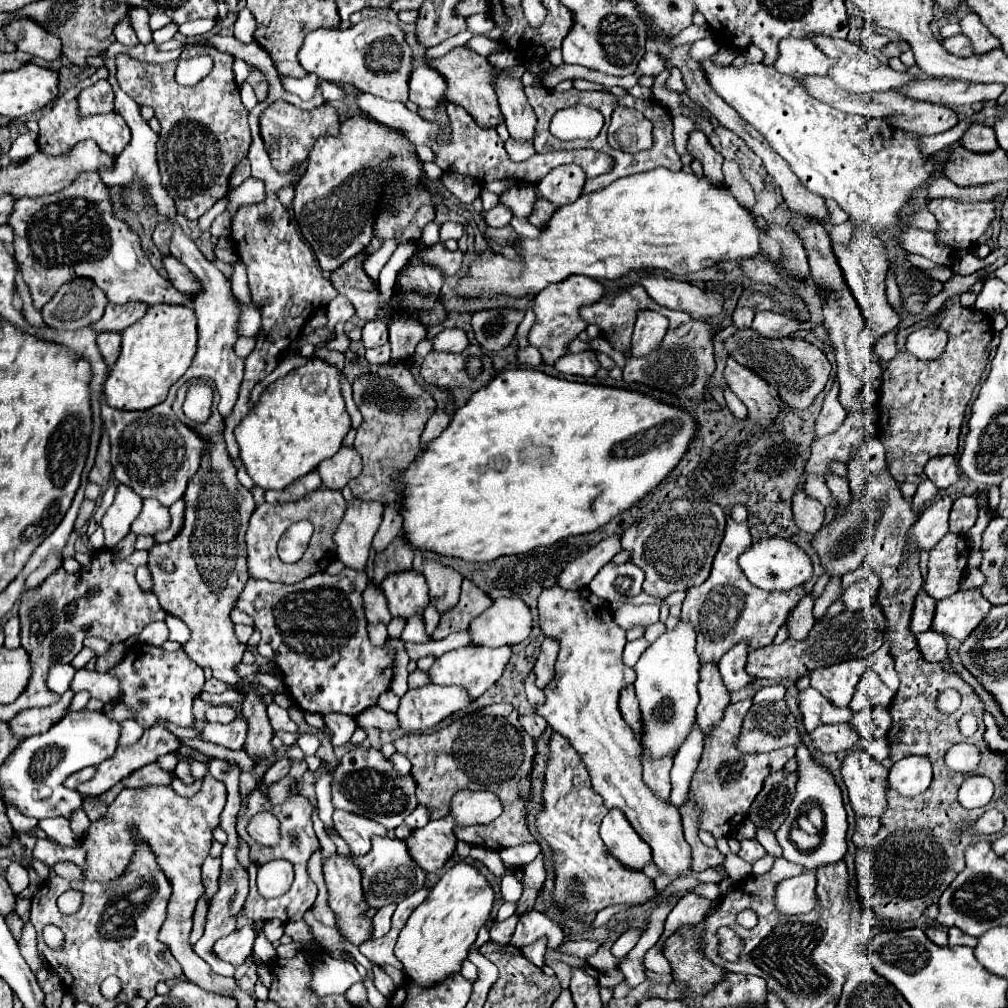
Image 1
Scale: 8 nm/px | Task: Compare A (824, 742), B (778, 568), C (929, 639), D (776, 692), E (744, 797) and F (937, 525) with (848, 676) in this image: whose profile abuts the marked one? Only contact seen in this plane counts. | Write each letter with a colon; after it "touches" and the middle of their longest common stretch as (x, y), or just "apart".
A: apart
B: apart
C: apart
D: apart
E: apart
F: apart

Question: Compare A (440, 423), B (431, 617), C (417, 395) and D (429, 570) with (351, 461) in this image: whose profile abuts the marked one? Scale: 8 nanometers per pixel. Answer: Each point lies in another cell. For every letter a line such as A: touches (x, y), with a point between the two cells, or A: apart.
A: apart
B: apart
C: touches (361, 464)
D: apart

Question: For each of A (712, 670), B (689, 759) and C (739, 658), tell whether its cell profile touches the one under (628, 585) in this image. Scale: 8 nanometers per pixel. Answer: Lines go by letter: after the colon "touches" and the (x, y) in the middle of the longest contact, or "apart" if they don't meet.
A: apart
B: apart
C: apart

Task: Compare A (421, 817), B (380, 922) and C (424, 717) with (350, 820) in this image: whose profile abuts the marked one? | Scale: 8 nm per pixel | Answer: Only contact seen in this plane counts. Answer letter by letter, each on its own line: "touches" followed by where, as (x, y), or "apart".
A: apart
B: apart
C: apart

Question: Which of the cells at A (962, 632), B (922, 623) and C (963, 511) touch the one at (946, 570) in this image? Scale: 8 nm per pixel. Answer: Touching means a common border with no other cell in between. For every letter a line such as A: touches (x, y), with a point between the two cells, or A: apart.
A: touches (948, 596)
B: touches (929, 594)
C: touches (956, 533)

